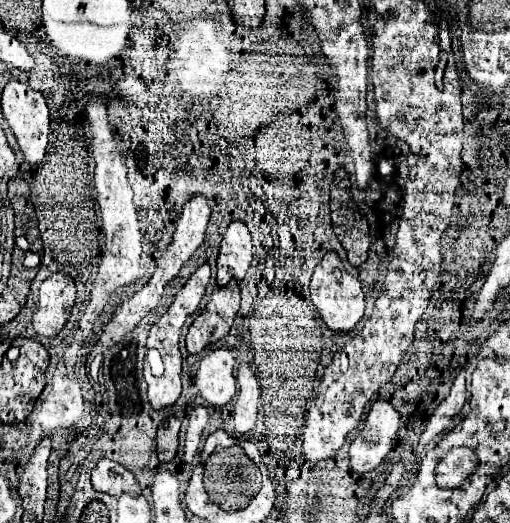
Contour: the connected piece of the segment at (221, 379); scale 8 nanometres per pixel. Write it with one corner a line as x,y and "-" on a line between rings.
207,354
199,370
195,374
195,386
203,400
207,400
211,406
225,406
237,392
233,366
235,364
223,364
231,362
233,354

